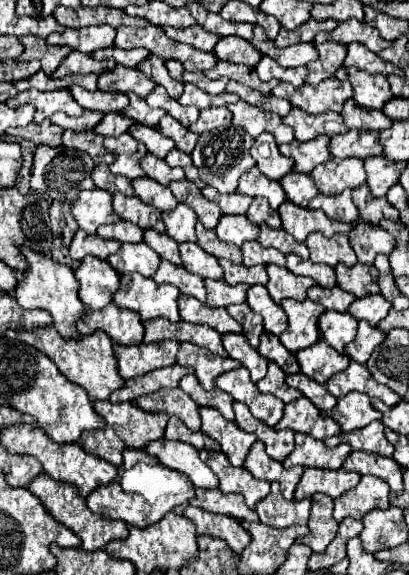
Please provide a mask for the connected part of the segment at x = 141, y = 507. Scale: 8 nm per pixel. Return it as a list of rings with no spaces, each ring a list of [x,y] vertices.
[[[126,448],[124,450],[124,462],[118,468],[118,476],[108,486],[98,486],[88,498],[88,506],[94,514],[124,520],[130,526],[146,528],[154,522],[158,522],[164,514],[172,512],[176,506],[186,504],[194,498],[194,486],[188,480],[188,476],[178,474],[178,470],[170,470],[162,466],[158,460],[148,456],[144,450]]]

